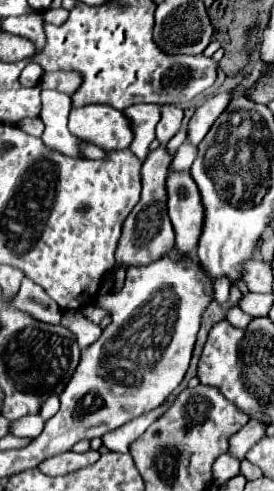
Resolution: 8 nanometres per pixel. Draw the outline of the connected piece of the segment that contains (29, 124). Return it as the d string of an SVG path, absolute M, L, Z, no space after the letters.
M25 118L25 120L19 122L19 128L25 130L25 132L29 132L31 136L41 136L45 126L43 126L43 122L39 118Z

